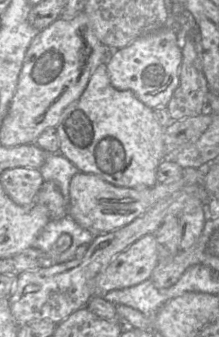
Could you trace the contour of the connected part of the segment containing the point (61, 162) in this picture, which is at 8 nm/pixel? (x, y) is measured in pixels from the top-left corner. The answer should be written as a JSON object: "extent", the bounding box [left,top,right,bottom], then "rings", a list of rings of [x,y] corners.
{"extent":[39,153,81,202],"rings":[[[61,153],[47,154],[39,170],[45,181],[53,181],[59,186],[62,195],[69,202],[70,182],[81,171]]]}

